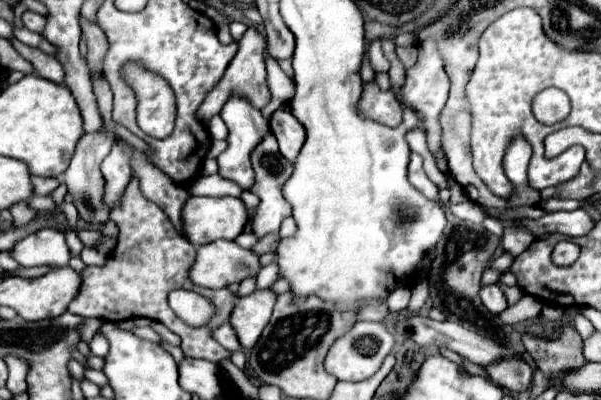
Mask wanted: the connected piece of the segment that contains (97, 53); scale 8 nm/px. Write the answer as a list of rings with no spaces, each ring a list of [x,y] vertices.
[[[81,16],[81,32],[83,32],[87,48],[89,48],[89,52],[87,52],[87,66],[95,74],[103,76],[103,72],[101,72],[101,60],[103,60],[105,50],[107,50],[107,38],[105,38],[103,30],[95,22],[89,22],[83,16]]]

